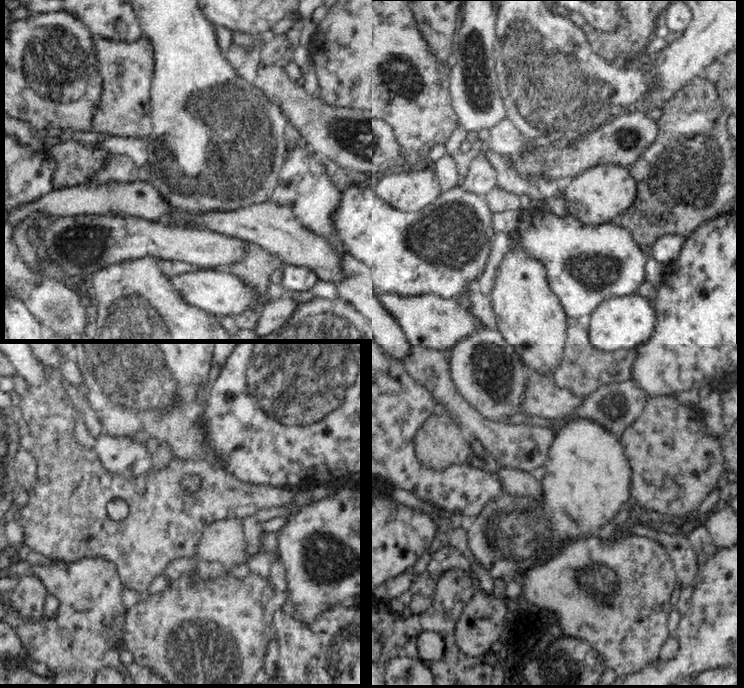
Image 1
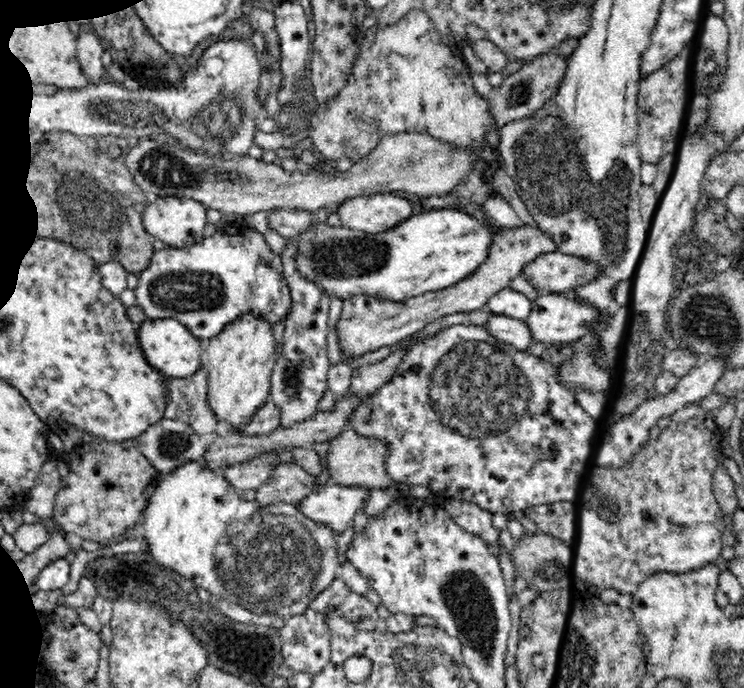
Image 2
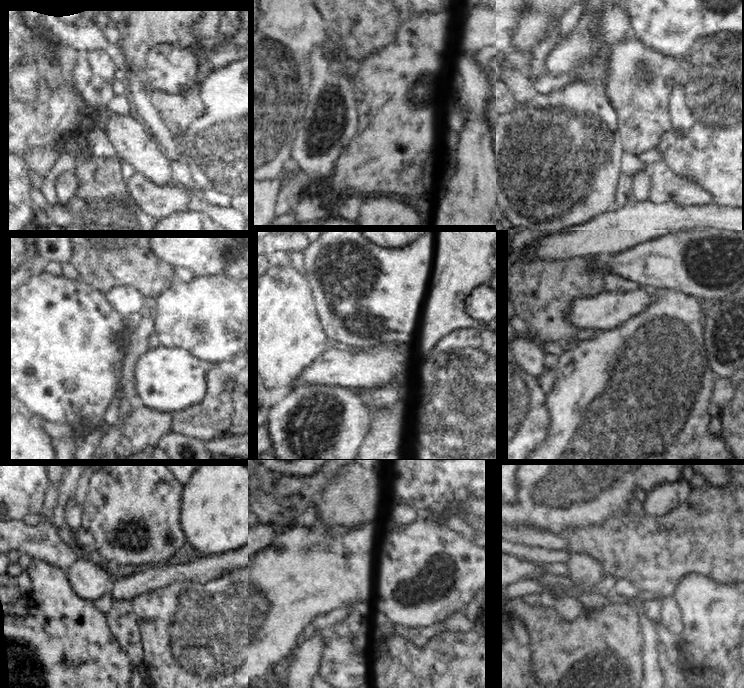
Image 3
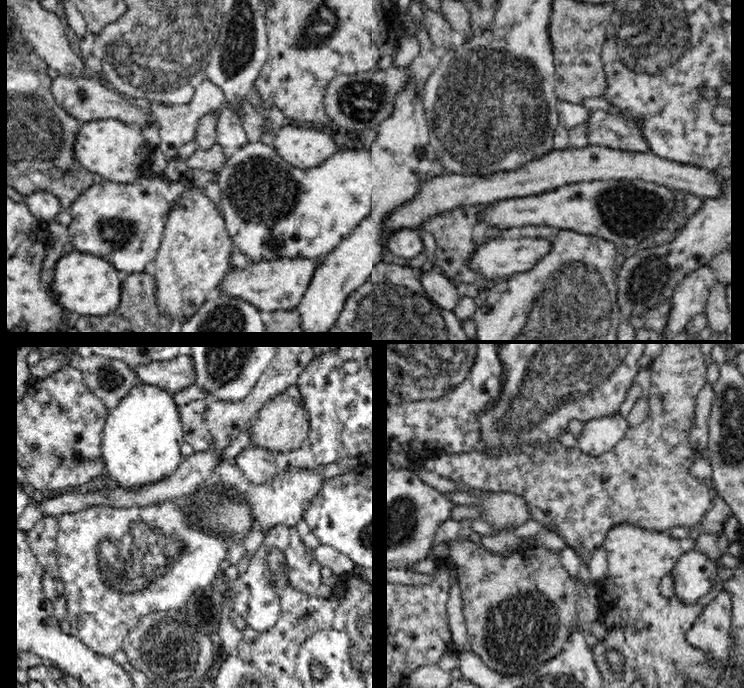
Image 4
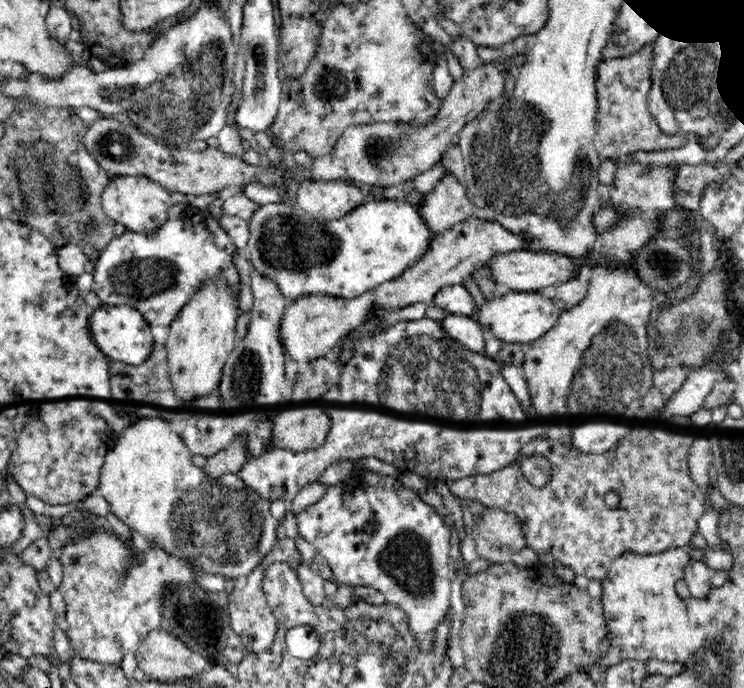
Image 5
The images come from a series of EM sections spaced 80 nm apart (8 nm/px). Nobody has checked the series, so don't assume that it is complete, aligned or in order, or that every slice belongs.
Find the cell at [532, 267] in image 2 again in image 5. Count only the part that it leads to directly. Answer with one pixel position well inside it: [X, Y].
[527, 271]

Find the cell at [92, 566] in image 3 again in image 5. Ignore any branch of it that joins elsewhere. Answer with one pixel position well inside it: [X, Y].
[8, 526]

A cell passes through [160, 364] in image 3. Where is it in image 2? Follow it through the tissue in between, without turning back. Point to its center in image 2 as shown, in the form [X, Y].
[170, 346]

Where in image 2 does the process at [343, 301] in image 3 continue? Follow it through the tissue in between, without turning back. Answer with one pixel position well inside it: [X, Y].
[436, 250]

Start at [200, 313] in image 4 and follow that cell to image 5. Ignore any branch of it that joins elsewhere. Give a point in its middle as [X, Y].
[252, 383]

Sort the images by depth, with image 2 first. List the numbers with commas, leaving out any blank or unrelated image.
2, 5, 1, 4, 3

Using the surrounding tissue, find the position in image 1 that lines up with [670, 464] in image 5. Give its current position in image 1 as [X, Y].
[61, 478]

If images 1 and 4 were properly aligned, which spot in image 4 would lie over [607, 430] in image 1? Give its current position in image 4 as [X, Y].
[120, 405]

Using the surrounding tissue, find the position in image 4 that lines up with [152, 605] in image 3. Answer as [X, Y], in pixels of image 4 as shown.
[74, 527]

